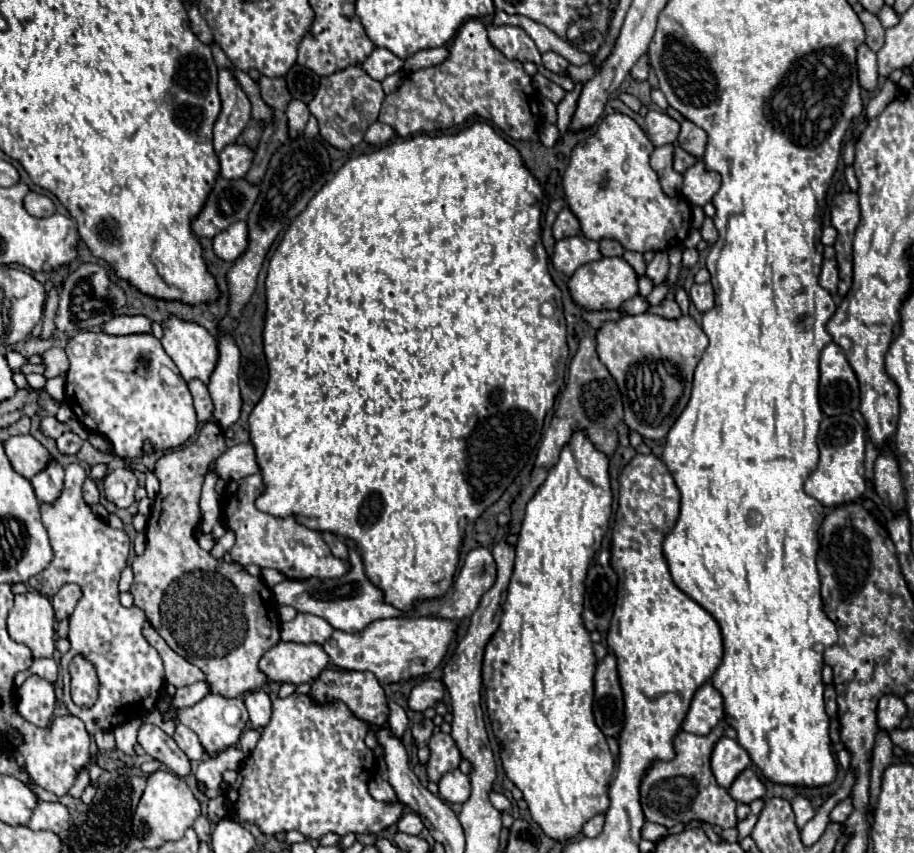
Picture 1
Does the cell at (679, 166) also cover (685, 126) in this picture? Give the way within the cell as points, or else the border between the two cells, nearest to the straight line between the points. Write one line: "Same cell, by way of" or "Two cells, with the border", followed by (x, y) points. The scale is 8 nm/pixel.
Two cells, with the border (676, 144), (680, 145), (680, 148), (683, 148), (684, 150), (686, 150), (686, 152), (690, 152), (690, 154), (697, 156), (700, 160)

